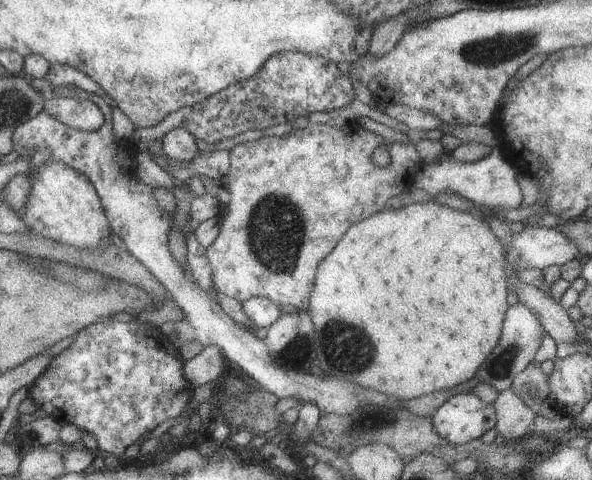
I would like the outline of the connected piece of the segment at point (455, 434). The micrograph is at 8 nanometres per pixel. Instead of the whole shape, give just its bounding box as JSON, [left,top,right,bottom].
[430,391,496,444]

